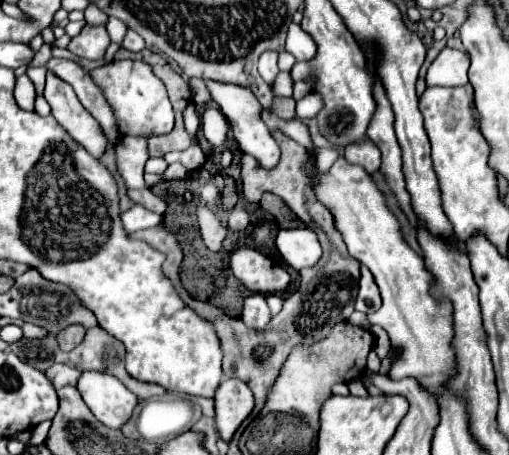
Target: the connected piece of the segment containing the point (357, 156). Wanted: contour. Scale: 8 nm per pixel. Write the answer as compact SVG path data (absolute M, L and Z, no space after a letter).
M368 137L356 143L348 143L344 157L348 163L362 165L368 173L374 173L380 167L380 149Z

